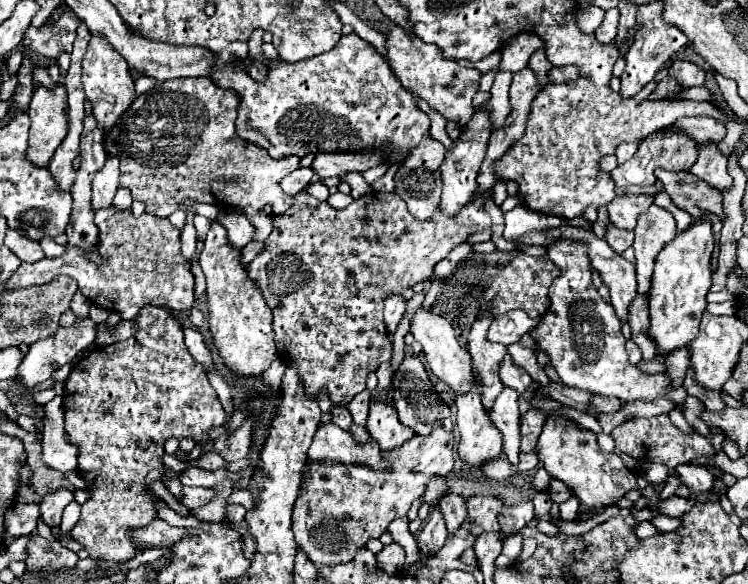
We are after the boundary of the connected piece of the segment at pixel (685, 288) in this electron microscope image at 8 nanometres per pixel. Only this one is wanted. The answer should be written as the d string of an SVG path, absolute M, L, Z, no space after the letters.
M690 224L674 240L664 244L656 258L650 294L650 336L658 344L662 356L684 348L698 336L702 312L706 310L706 294L710 290L710 256L714 250L712 224Z

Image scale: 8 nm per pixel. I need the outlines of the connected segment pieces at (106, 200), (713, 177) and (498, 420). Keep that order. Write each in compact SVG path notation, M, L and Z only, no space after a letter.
M108 154L106 164L98 174L94 174L92 180L92 206L94 210L100 210L102 206L110 206L112 198L120 186L120 160L114 154Z
M706 142L698 146L698 160L696 164L690 168L690 172L698 178L702 178L704 182L708 182L710 186L718 188L718 190L726 190L732 184L732 176L728 174L726 168L726 156L718 150L716 142Z
M504 386L500 396L496 398L490 418L500 428L504 436L504 452L512 464L518 462L520 454L520 410L518 410L518 394L514 388Z

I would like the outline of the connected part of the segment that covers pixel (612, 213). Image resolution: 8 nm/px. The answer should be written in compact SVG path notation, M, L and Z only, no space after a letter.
M618 194L612 202L606 204L608 208L608 218L614 226L634 230L636 218L646 206L652 204L652 196L648 194Z

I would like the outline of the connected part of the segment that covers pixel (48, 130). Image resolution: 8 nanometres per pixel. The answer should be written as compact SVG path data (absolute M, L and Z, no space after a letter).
M38 84L32 102L28 106L30 116L30 142L28 158L38 166L48 166L54 150L62 142L68 130L66 122L66 88L56 86L46 90Z

